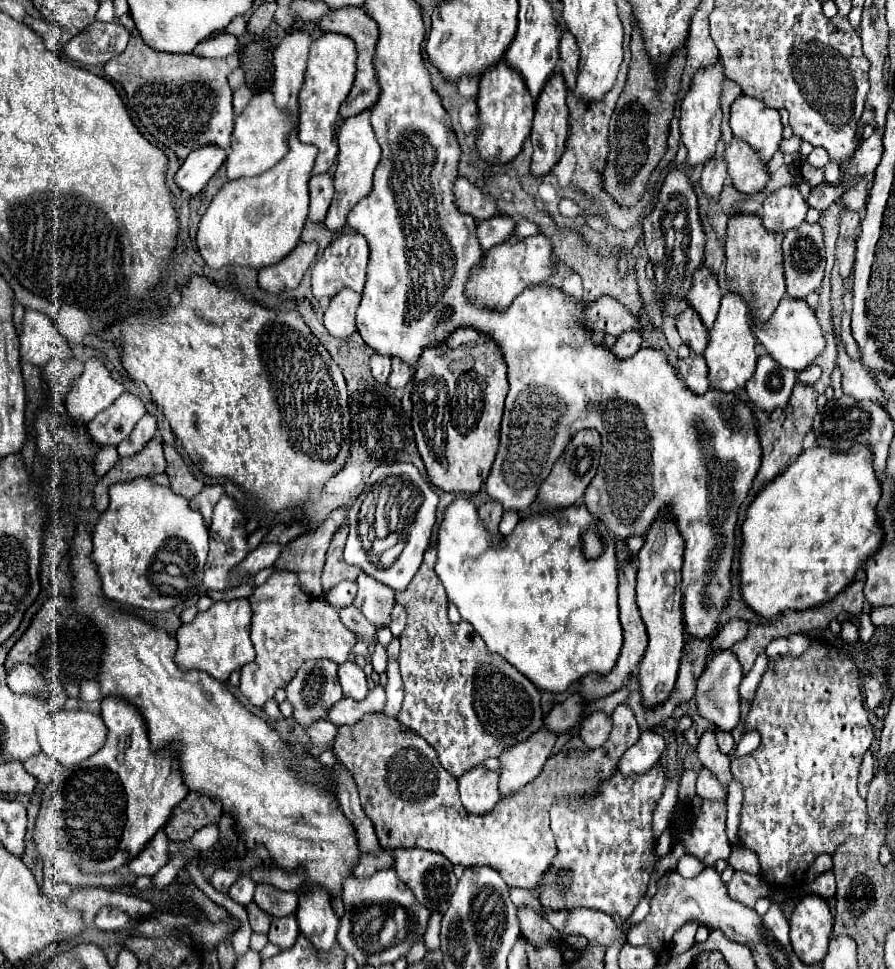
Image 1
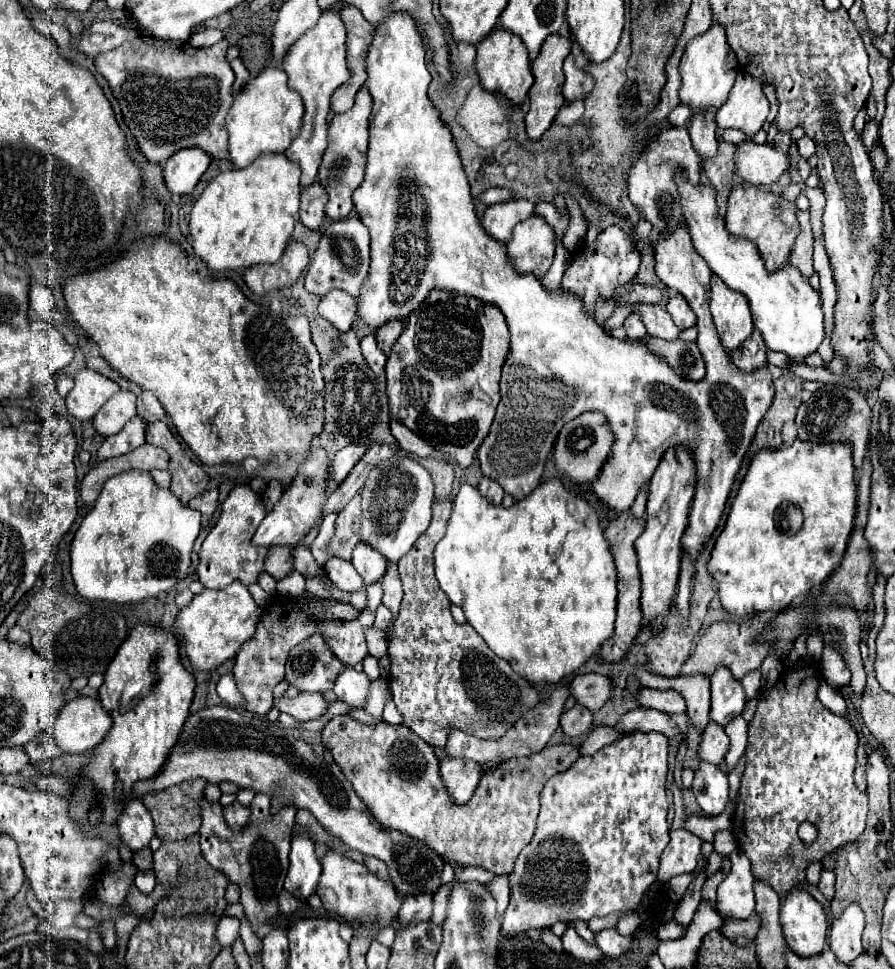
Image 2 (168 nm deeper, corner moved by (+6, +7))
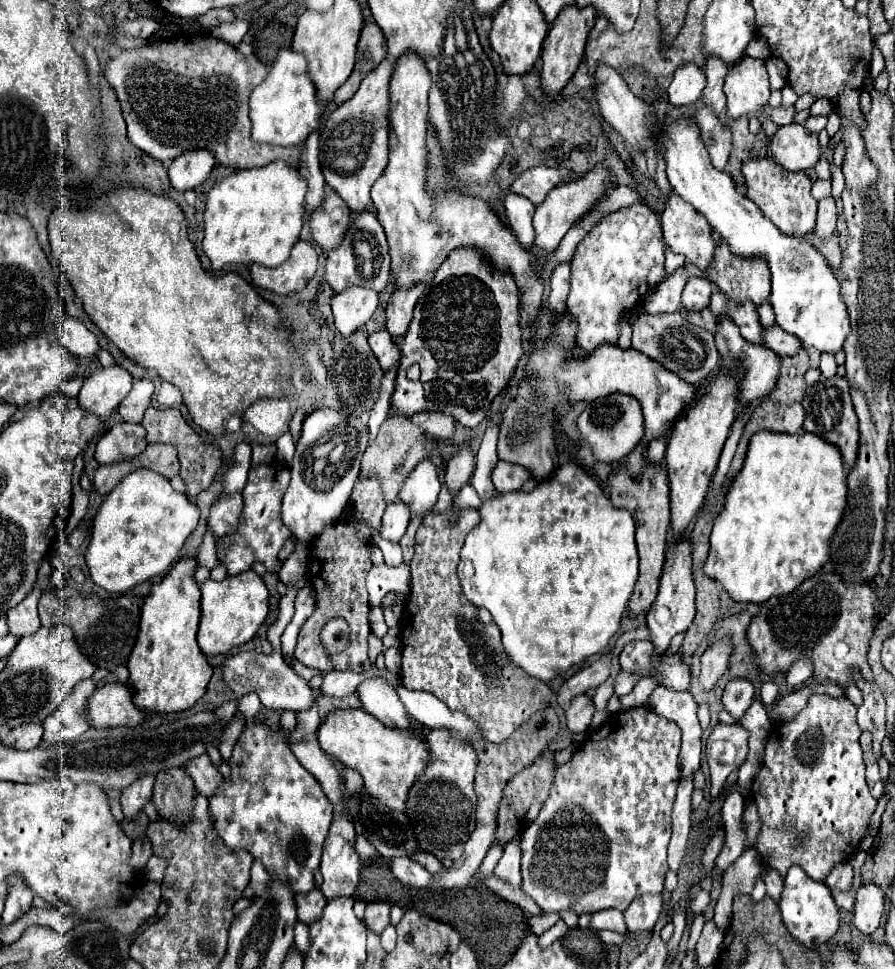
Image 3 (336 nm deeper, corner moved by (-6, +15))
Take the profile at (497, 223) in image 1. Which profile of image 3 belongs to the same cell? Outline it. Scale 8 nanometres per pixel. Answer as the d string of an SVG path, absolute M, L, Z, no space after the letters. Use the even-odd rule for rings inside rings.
M513 192L507 194L507 198L505 198L507 222L513 228L519 244L527 250L533 248L533 240L535 240L535 228L533 228L533 222L531 222L533 212L535 212L535 206L527 198L513 194Z

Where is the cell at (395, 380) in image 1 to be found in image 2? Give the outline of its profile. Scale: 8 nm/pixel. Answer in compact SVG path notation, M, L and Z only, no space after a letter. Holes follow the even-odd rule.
M393 320L393 322L387 322L385 326L381 326L377 330L377 344L379 348L385 352L385 356L393 350L393 344L397 342L397 336L401 336L403 332L403 324L399 320Z

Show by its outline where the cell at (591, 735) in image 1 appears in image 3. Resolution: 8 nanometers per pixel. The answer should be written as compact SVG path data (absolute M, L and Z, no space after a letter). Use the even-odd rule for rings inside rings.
M585 694L575 696L569 710L565 712L567 728L571 732L587 732L593 712L595 712L595 706L593 706L593 700L589 696L585 696Z

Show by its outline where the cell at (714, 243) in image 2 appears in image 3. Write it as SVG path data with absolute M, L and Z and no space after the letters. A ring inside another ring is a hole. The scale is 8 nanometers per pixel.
M657 102L647 104L649 122L653 124L653 138L659 144L659 150L667 164L667 178L671 182L671 188L707 218L717 238L725 240L733 254L745 258L767 258L771 270L769 302L773 306L777 326L797 336L803 348L837 354L843 348L851 328L847 306L841 298L839 280L827 264L827 258L809 240L785 236L771 220L761 214L761 210L747 196L737 194L733 178L727 172L713 168L693 114L685 112L673 122L663 122L657 110Z

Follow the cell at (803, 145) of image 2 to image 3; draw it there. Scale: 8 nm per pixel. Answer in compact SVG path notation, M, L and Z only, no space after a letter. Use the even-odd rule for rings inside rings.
M809 116L803 126L805 126L807 130L819 134L819 132L825 128L825 124L827 124L827 116Z

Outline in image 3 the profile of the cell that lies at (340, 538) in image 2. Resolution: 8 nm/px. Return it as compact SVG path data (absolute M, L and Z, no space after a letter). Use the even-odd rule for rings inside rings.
M391 414L379 428L377 438L369 444L369 448L363 454L363 464L361 464L361 476L377 476L381 480L383 492L385 492L385 502L391 502L393 496L397 496L401 484L413 472L413 468L423 460L429 458L431 446L425 444L425 432L411 422L409 416L403 414Z

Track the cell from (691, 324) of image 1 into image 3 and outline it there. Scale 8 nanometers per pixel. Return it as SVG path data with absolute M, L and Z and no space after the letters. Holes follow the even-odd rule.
M691 276L683 290L683 308L689 312L701 312L709 306L713 284L703 276Z

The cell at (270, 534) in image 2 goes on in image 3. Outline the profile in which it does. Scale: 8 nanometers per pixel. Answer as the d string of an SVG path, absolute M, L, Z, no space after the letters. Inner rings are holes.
M319 408L303 420L301 438L295 446L295 454L293 454L293 462L291 462L291 484L283 496L283 522L293 530L297 540L309 542L311 538L315 538L317 534L323 532L325 524L341 518L345 504L349 502L353 484L359 476L361 458L363 458L363 452L367 448L367 436L369 436L367 422L361 420L359 416L343 414L343 410Z

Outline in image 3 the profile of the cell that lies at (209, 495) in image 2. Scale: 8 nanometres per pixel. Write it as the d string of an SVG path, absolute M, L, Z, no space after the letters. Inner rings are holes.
M241 494L219 496L217 502L211 508L211 514L207 518L207 526L217 536L237 532L237 524L239 524L239 518L241 518L241 508L243 508Z

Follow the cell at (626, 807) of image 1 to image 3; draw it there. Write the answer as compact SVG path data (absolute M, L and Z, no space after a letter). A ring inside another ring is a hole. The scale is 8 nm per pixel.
M637 706L629 710L619 710L613 716L609 716L599 730L591 732L591 736L585 742L581 742L581 746L575 750L571 760L555 770L555 780L549 790L549 798L545 800L545 806L541 806L537 820L533 820L533 824L529 824L521 836L523 892L531 896L543 912L573 910L577 914L585 914L585 912L599 912L607 908L617 908L625 912L635 898L643 894L659 894L663 890L663 880L669 870L667 868L667 846L671 838L671 810L675 802L677 784L681 780L679 744L681 744L681 730L677 728L677 724L673 724L671 720L665 720L663 716L657 716L655 712L649 712L649 708L645 706Z

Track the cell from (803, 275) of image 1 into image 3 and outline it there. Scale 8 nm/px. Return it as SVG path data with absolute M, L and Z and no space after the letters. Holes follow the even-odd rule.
M825 198L819 200L819 212L817 212L817 228L815 234L821 240L827 240L831 236L831 232L835 230L837 224L837 208L835 208L835 200L833 198Z

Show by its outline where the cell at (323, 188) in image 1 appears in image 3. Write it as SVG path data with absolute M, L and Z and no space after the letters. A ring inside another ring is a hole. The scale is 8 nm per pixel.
M331 190L325 196L325 202L317 212L309 218L311 234L315 242L325 250L331 252L337 248L351 224L351 210L349 206Z

